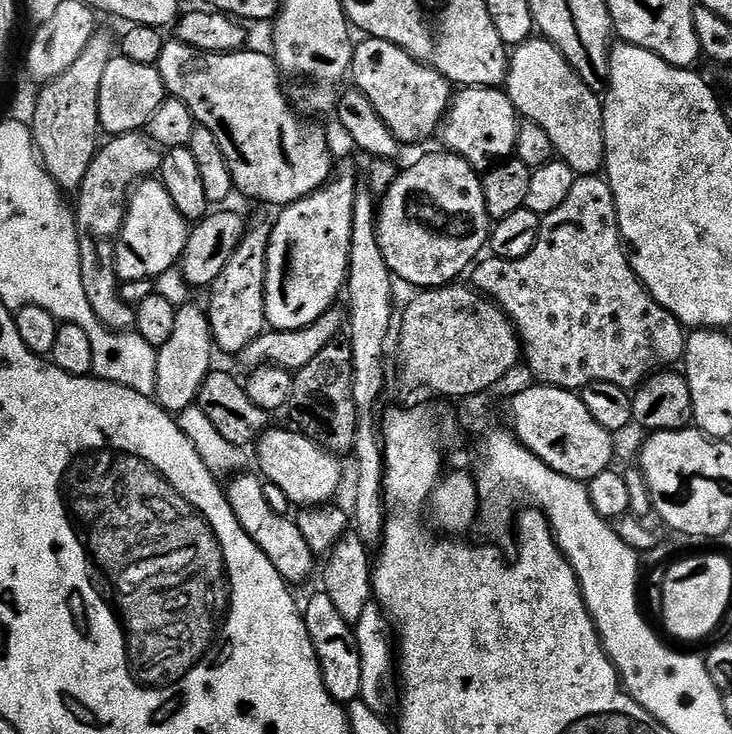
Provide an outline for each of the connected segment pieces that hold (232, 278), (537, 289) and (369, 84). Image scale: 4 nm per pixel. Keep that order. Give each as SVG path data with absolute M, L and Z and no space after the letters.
M256 228L247 233L235 245L232 257L224 264L224 269L211 277L208 292L208 315L211 340L217 349L224 352L241 353L249 341L265 331L264 319L264 254L266 251L265 229Z
M584 174L572 183L572 189L564 201L558 205L553 212L543 213L540 221L540 231L536 234L536 241L523 256L515 258L491 258L484 260L472 272L471 287L477 292L488 297L508 315L522 345L522 360L528 368L537 376L535 378L541 385L552 385L556 388L566 388L579 390L584 385L597 380L598 382L614 382L618 386L632 390L644 383L645 379L657 370L663 369L672 359L683 357L684 341L686 339L685 329L679 320L666 311L660 303L644 287L644 283L636 276L636 271L632 268L632 261L626 251L626 245L620 235L620 223L616 217L616 203L614 194L610 190L607 179L601 178L596 174Z
M364 38L352 49L352 67L350 76L355 87L359 88L366 98L370 98L370 106L378 110L378 118L386 122L386 126L396 135L401 142L407 140L420 140L432 132L432 123L443 117L453 95L453 85L440 72L435 72L428 65L415 60L406 50L402 50L397 44L391 44L389 40L378 40L375 38Z

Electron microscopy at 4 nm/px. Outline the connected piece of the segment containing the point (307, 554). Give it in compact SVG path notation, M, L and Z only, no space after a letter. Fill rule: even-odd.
M237 475L232 485L226 488L228 505L236 511L236 517L246 530L246 534L252 537L255 544L274 562L278 574L286 582L292 580L304 580L312 572L312 560L314 553L306 546L306 540L302 538L299 526L295 519L287 520L279 516L277 509L268 503L266 494L263 493L263 483L259 475L240 476Z

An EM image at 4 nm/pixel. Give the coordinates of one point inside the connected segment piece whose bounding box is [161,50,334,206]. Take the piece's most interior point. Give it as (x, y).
(243, 106)

